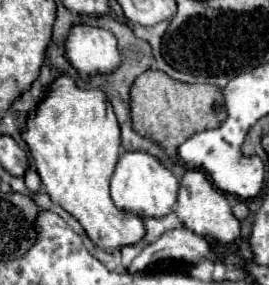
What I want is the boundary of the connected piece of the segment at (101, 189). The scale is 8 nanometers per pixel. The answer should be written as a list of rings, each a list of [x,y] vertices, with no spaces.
[[[68,73],[58,75],[50,85],[46,97],[34,107],[34,111],[28,115],[26,123],[22,125],[22,139],[26,141],[36,171],[50,195],[50,199],[64,207],[68,213],[72,213],[80,225],[86,229],[88,237],[102,249],[114,251],[124,245],[138,243],[146,229],[142,219],[136,213],[124,213],[124,209],[116,209],[112,197],[110,197],[110,179],[120,155],[120,127],[116,121],[116,115],[110,105],[110,115],[108,115],[108,97],[104,97],[104,91],[98,87],[90,89],[80,89],[76,85],[76,79],[72,79]]]

